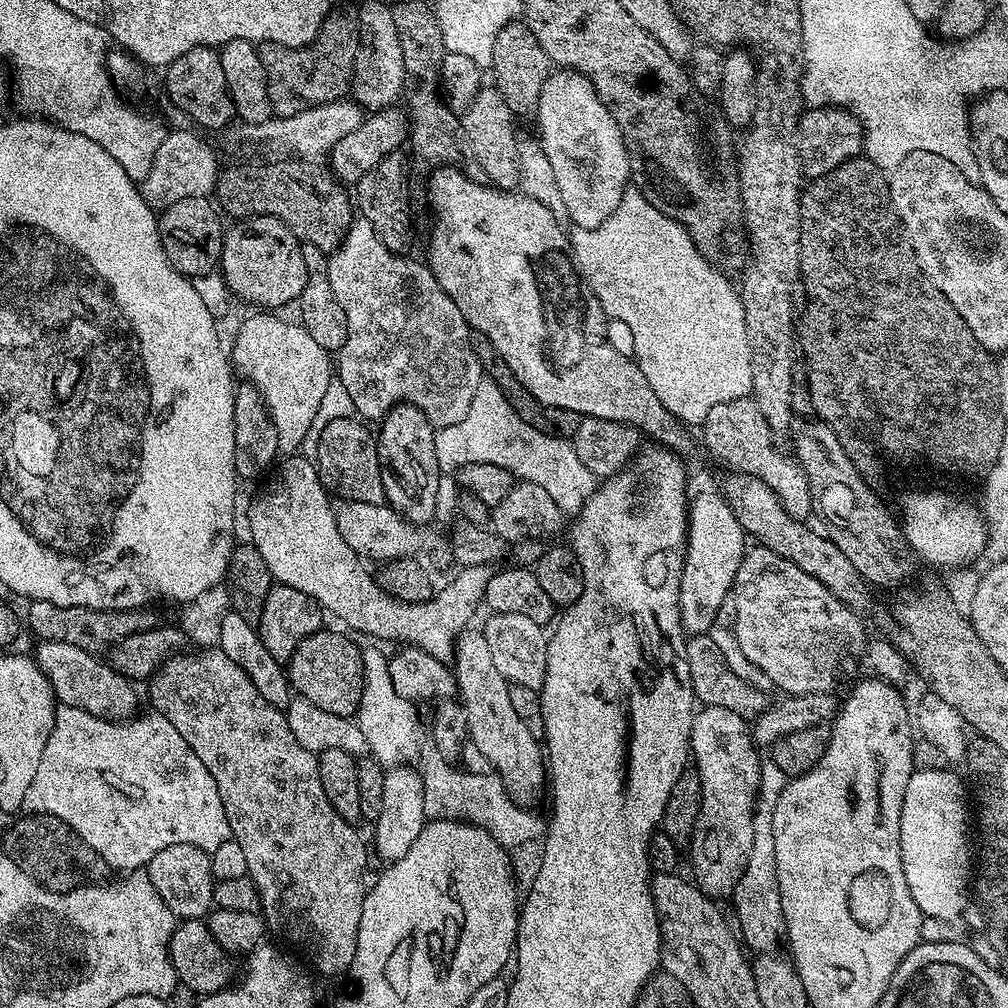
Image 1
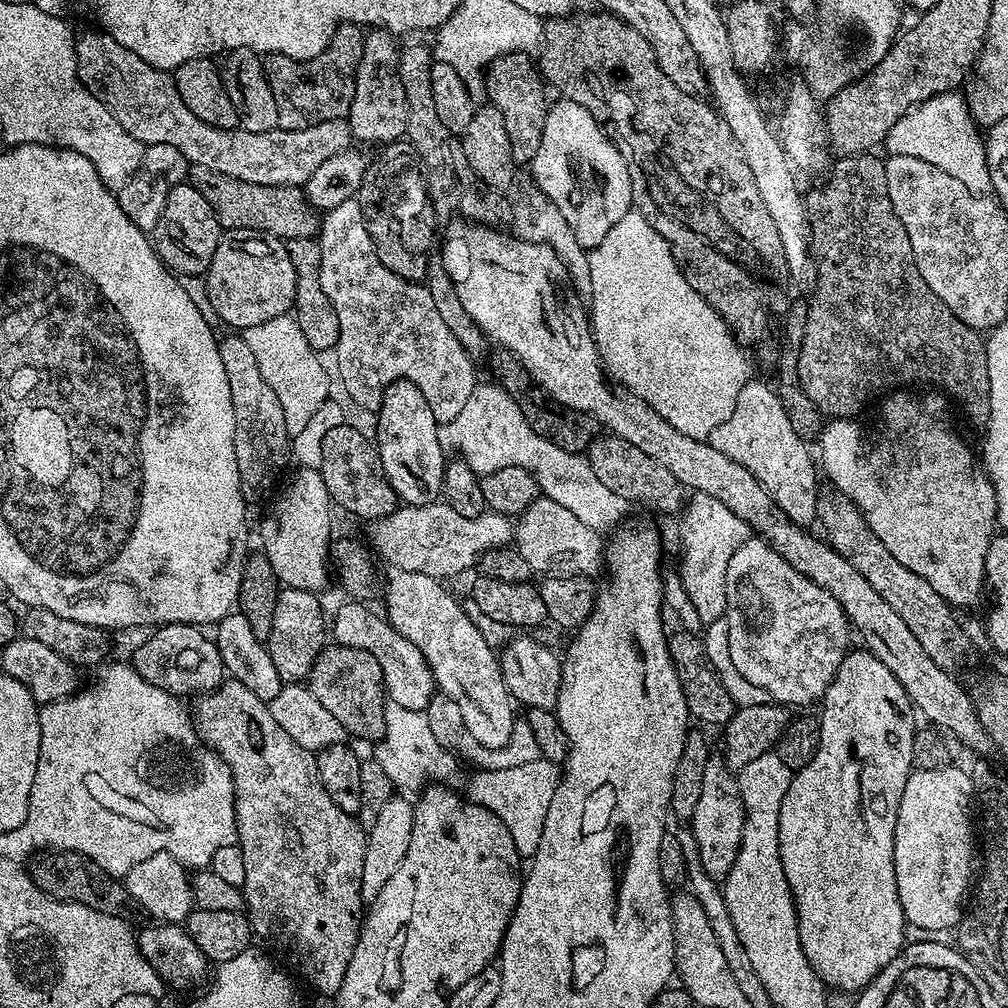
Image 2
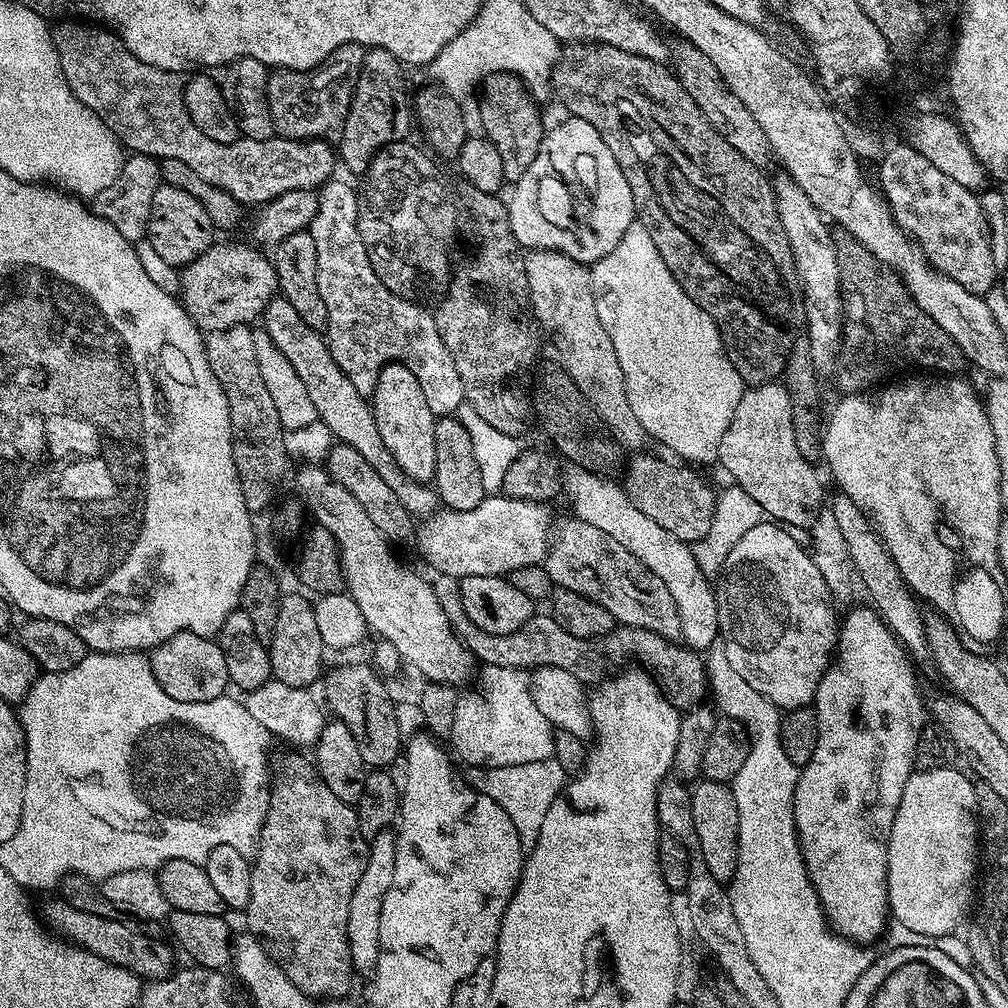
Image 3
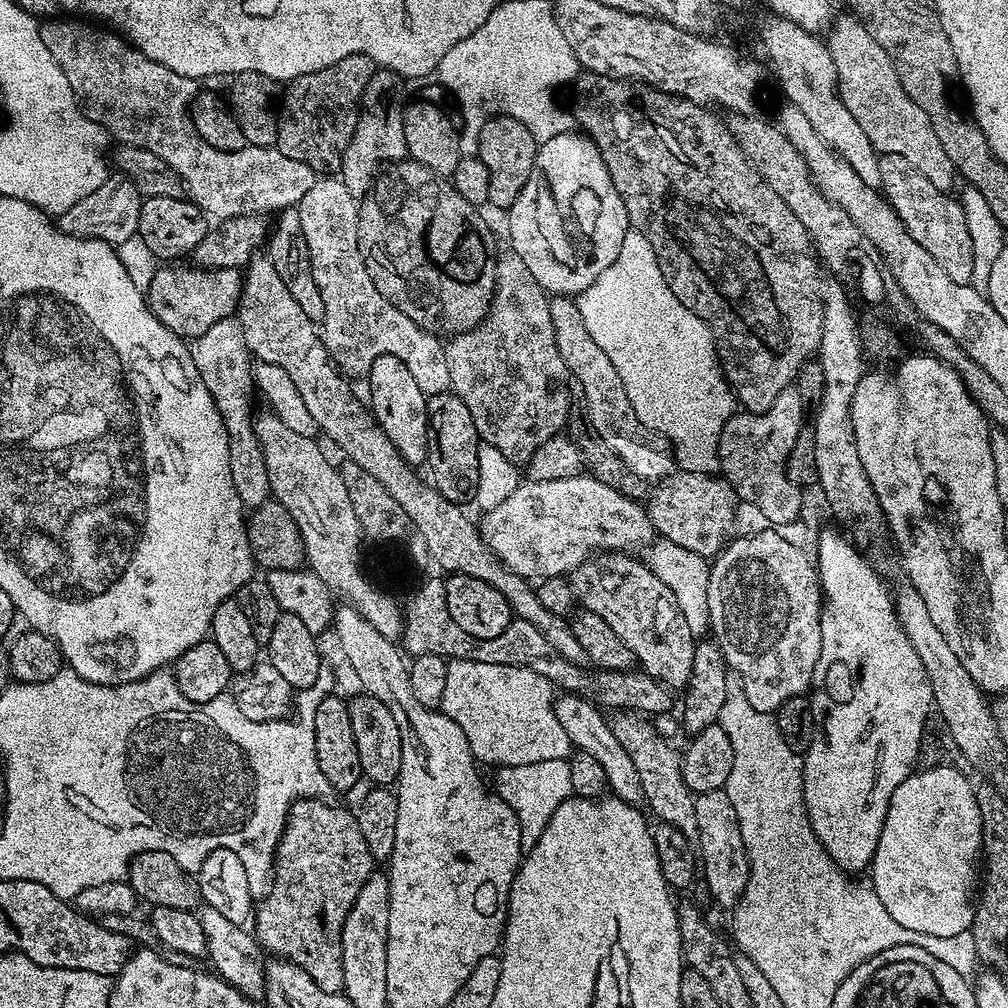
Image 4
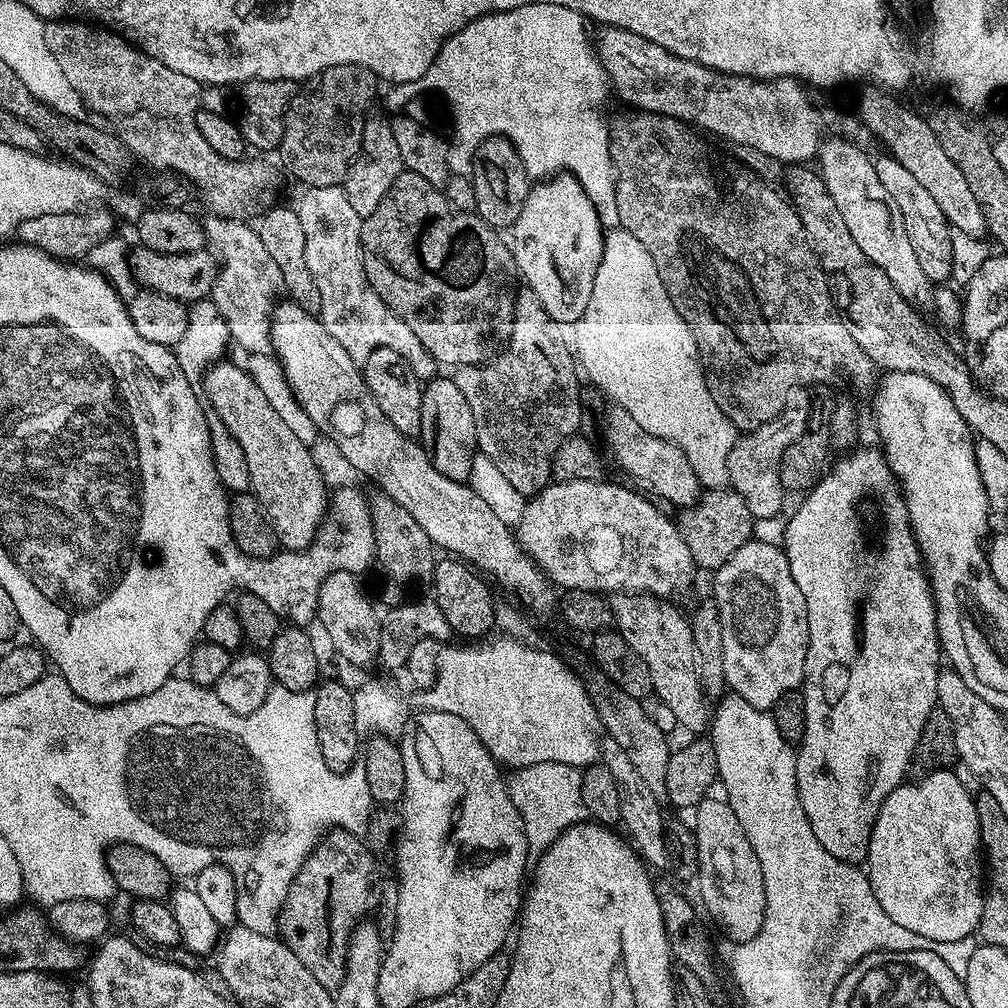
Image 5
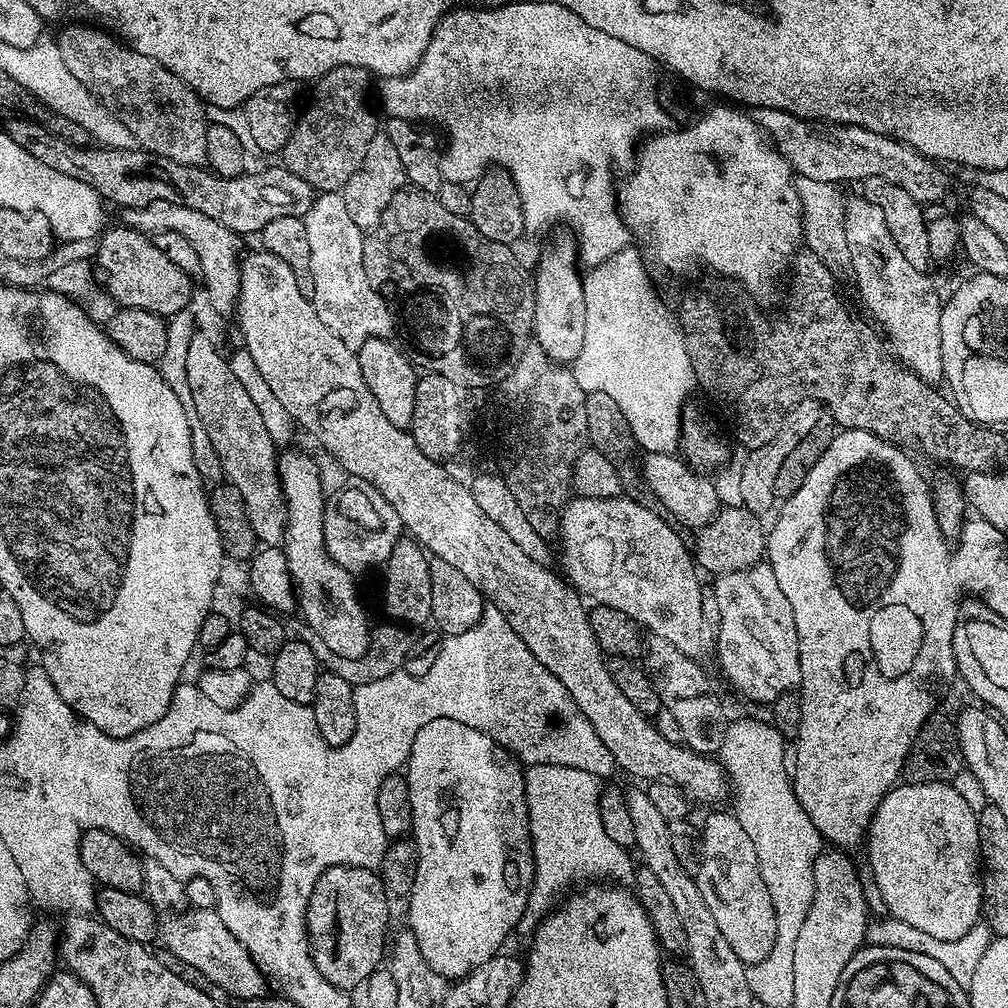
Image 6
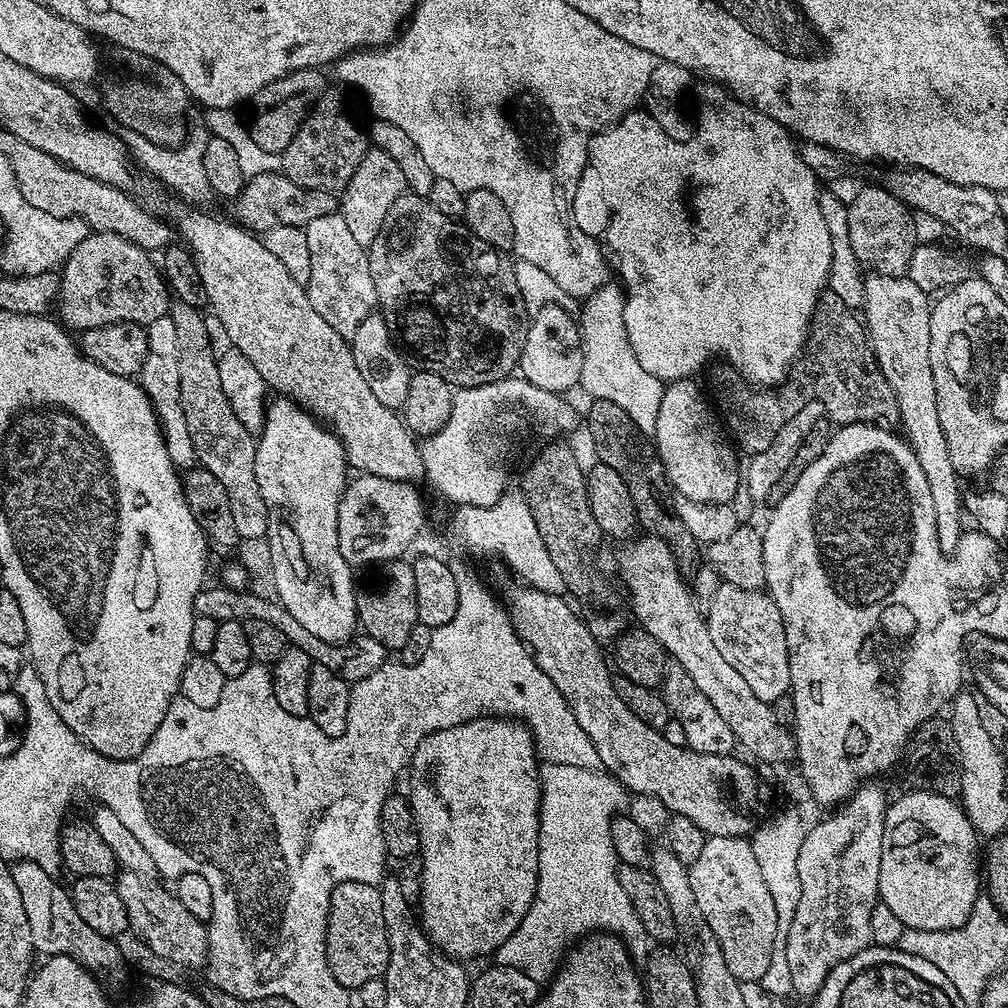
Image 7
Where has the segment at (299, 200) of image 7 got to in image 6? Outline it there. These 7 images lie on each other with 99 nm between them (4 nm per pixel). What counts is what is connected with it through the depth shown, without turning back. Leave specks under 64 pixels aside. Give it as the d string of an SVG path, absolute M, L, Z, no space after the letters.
M16 119L20 120L10 121L6 125L6 131L18 146L22 146L31 157L36 158L43 165L50 166L51 169L60 174L66 174L67 177L86 182L105 201L111 205L112 203L120 204L121 209L140 208L148 203L172 200L178 206L189 207L192 210L198 210L199 213L206 214L209 218L214 218L215 221L222 223L223 226L236 233L252 232L252 234L258 234L266 226L266 222L270 222L274 218L303 218L312 208L314 189L310 186L310 182L302 182L302 178L298 178L298 174L294 174L289 168L283 166L264 168L261 172L248 170L245 171L244 175L228 180L224 176L217 176L207 167L174 162L170 158L162 158L153 152L146 152L139 146L130 150L71 144L66 142L64 138L58 138L58 134L46 130L40 124L35 124L33 120Z

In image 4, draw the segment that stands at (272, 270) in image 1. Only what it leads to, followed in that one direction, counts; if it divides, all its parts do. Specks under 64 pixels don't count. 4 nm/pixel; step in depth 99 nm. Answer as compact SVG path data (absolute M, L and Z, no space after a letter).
M160 266L154 274L154 282L146 290L148 308L162 322L162 326L169 328L175 336L195 338L206 334L214 322L233 315L237 311L240 302L242 276L235 268L176 268L180 266Z

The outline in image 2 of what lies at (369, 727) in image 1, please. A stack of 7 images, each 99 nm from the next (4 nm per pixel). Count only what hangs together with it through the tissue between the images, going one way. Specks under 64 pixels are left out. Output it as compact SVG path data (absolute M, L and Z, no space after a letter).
M391 702L385 703L384 734L375 748L374 758L379 766L386 770L393 789L416 794L431 782L443 785L448 790L459 790L463 799L469 800L477 808L490 810L492 816L500 819L521 857L531 858L536 855L538 842L542 842L542 826L546 826L546 810L550 810L554 790L558 790L558 782L562 775L557 765L541 758L534 762L526 762L526 766L510 766L510 770L481 768L473 771L473 776L464 780L464 772L460 769L461 761L434 739L430 722L426 722L424 713L406 710L406 706L398 706Z

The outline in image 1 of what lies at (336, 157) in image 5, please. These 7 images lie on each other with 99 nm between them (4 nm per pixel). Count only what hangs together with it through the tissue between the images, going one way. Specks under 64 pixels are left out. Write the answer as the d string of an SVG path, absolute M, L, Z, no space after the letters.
M355 7L333 8L322 22L316 39L301 48L267 42L259 45L262 66L266 70L268 97L272 103L273 113L277 117L293 116L302 110L329 104L347 93L344 91L347 90L348 83L351 85L354 80L360 37L356 14Z

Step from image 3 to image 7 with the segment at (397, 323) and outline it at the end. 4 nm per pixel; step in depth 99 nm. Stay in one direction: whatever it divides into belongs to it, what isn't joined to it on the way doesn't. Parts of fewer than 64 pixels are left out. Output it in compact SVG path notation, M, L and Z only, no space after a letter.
M339 211L314 218L304 233L310 245L310 282L306 285L310 306L314 306L314 310L318 310L318 314L322 314L322 318L326 318L326 322L330 322L340 336L351 338L359 324L373 315L377 307L368 253L350 235L346 218Z

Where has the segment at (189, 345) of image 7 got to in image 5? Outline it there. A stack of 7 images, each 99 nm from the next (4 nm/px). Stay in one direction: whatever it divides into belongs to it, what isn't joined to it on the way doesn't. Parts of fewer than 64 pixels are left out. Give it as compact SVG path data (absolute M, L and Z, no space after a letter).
M217 362L213 365L211 365L211 367L209 367L207 369L208 372L205 374L204 376L204 392L203 395L206 397L207 400L207 396L208 395L208 400L207 403L210 405L211 408L211 404L212 403L212 408L214 411L216 411L216 413L214 413L215 419L220 420L225 426L226 426L226 430L230 430L230 434L234 437L234 439L238 442L238 446L242 446L242 454L246 454L246 470L250 470L250 491L256 501L257 504L259 504L260 506L260 511L263 512L264 514L264 519L268 521L268 525L270 525L270 527L272 528L272 532L275 536L278 537L278 544L279 547L281 549L283 548L292 548L291 550L304 550L307 549L309 547L309 545L311 545L312 541L315 540L316 538L316 533L320 531L320 525L324 523L324 517L326 515L326 513L329 511L330 508L330 492L327 492L326 489L324 489L324 480L322 477L320 477L320 468L318 465L316 465L316 460L314 457L312 457L312 451L313 449L311 447L309 447L309 445L307 444L303 444L302 442L298 442L298 438L294 438L294 434L291 433L290 429L288 429L285 424L282 422L282 418L278 418L278 414L275 413L275 411L273 410L272 407L270 407L270 402L266 402L266 397L262 394L262 390L258 390L258 382L254 382L254 378L252 376L249 376L247 371L245 371L245 369L243 367L240 368L238 365L236 364L228 364L229 362Z

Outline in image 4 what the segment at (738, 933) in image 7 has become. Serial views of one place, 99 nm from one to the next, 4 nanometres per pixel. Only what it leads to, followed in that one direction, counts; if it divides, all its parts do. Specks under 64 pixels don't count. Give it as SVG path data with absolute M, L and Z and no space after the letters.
M722 790L701 792L696 796L694 814L698 817L698 860L702 865L702 880L708 883L708 892L721 904L731 909L746 890L748 881L748 855L738 826L738 814L730 806L730 798Z

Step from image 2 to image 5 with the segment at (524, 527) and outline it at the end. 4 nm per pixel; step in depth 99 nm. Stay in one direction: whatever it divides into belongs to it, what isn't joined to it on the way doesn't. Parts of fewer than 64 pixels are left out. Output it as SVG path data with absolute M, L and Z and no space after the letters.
M616 594L611 597L610 603L615 631L620 633L620 637L630 645L635 656L642 658L642 662L646 662L646 666L650 670L650 682L655 699L661 704L670 706L672 713L675 713L679 727L683 731L692 732L688 734L707 733L710 728L710 704L698 678L696 651L694 650L694 638L692 637L692 625L689 617L682 616L678 609L671 608L668 605L671 603L643 594Z

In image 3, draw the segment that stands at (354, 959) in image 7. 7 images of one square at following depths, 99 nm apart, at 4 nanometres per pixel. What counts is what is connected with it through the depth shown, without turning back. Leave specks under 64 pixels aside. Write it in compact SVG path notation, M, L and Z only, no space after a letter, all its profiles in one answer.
M296 756L293 760L288 760L284 764L284 769L280 772L280 777L273 779L270 784L270 795L268 798L268 813L264 819L264 825L260 831L260 843L256 846L256 855L251 861L252 877L250 878L250 902L246 909L248 915L247 931L257 936L264 944L264 949L272 955L272 961L283 970L286 978L298 986L307 996L319 998L321 1001L338 1000L349 995L352 988L352 976L354 969L350 958L350 942L346 934L346 918L350 918L350 894L354 894L354 886L358 886L358 878L366 870L368 861L368 846L370 840L363 836L359 829L359 820L356 817L355 807L338 798L334 798L334 793L326 782L318 775L315 767L308 764L302 757Z

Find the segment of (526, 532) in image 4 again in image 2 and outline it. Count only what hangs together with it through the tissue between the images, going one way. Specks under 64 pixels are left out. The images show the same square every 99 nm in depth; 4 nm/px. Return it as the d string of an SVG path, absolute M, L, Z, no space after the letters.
M443 502L398 506L390 514L371 521L367 528L367 547L373 553L380 552L385 565L430 574L439 581L443 581L444 576L456 576L467 568L475 569L481 556L489 550L511 545L514 540L514 524L509 517L486 510L478 518L462 518L458 510Z

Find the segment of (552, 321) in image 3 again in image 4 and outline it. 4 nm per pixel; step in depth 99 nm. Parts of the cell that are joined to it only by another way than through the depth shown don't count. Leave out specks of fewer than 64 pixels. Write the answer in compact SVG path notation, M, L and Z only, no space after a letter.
M556 298L550 303L550 318L554 322L554 338L558 342L558 354L566 362L569 375L580 384L580 390L586 402L585 417L595 432L626 466L644 480L659 482L672 475L677 467L676 457L672 454L672 444L664 436L645 426L634 406L627 397L626 388L618 370L606 358L602 346L590 338L582 322L582 314L577 301L572 298Z

